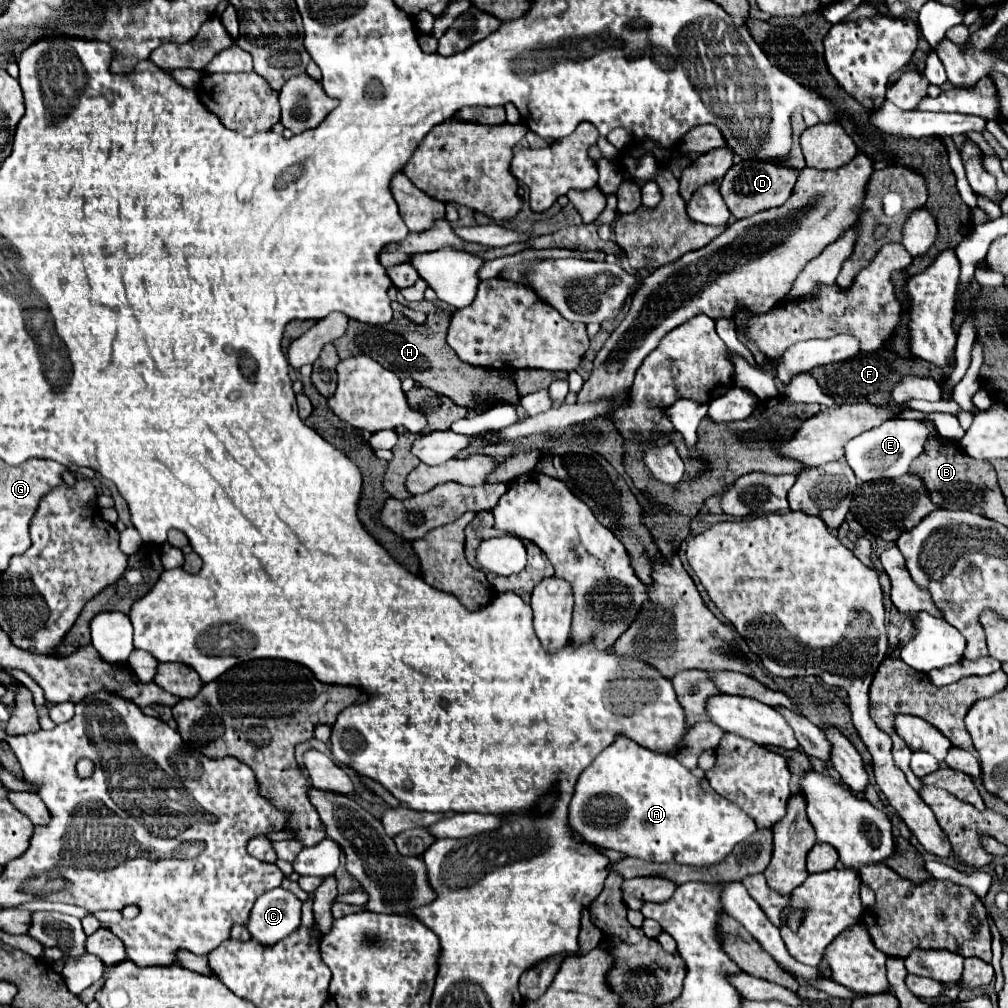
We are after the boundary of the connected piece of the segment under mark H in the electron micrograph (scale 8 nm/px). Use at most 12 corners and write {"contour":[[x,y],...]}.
{"contour":[[449,311],[423,325],[365,325],[335,341],[467,409],[511,403],[513,379],[465,365]]}

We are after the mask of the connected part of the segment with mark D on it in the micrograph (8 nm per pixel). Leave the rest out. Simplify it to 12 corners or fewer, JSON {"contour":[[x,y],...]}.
{"contour":[[741,159],[719,183],[737,219],[783,205],[799,169]]}

